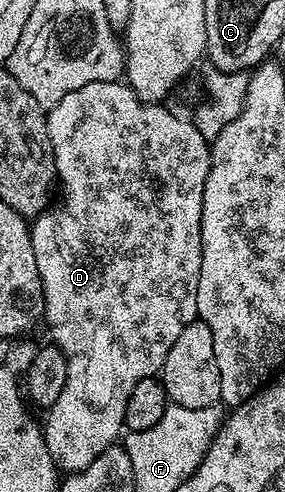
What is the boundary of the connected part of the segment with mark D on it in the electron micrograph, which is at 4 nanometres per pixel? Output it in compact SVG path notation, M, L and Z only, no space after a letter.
M125 81L83 85L83 89L67 93L54 107L48 108L47 118L53 164L57 170L56 182L59 184L59 191L61 187L62 193L65 194L65 203L59 204L58 207L50 206L32 220L31 245L35 249L35 265L39 265L39 277L43 281L43 323L49 326L48 338L65 354L67 379L59 399L47 407L49 416L43 419L43 430L47 449L54 463L62 472L72 473L91 465L91 461L95 461L99 453L118 442L125 427L127 397L131 397L131 389L135 389L139 381L152 379L160 372L163 361L167 361L167 353L171 353L171 345L175 345L179 333L183 333L183 329L187 329L187 325L191 325L191 321L197 318L199 269L203 265L203 185L207 185L211 143L203 137L203 133L199 133L199 129L188 118L180 119L175 112L168 111L161 103L145 103Z

